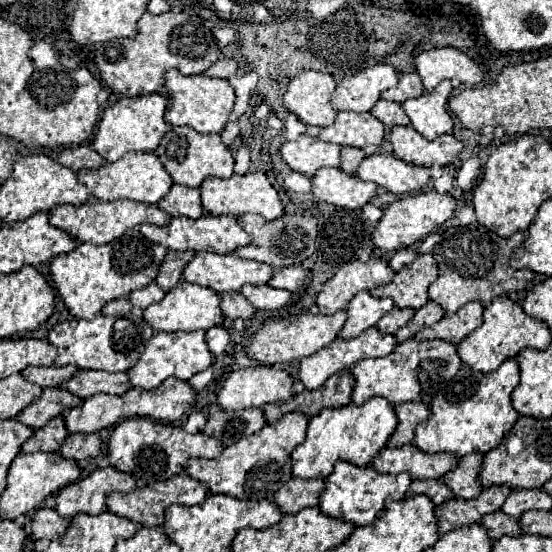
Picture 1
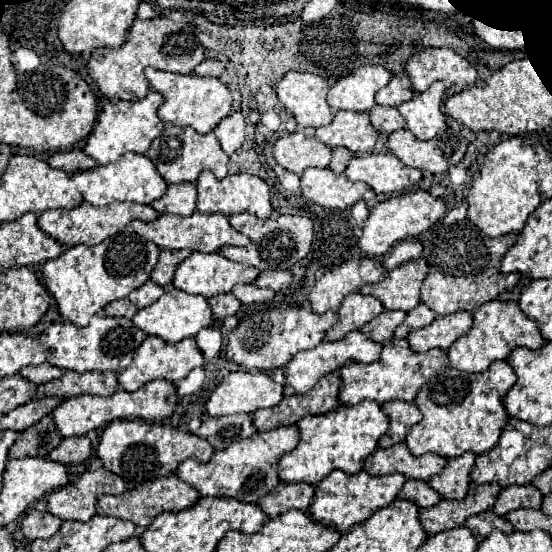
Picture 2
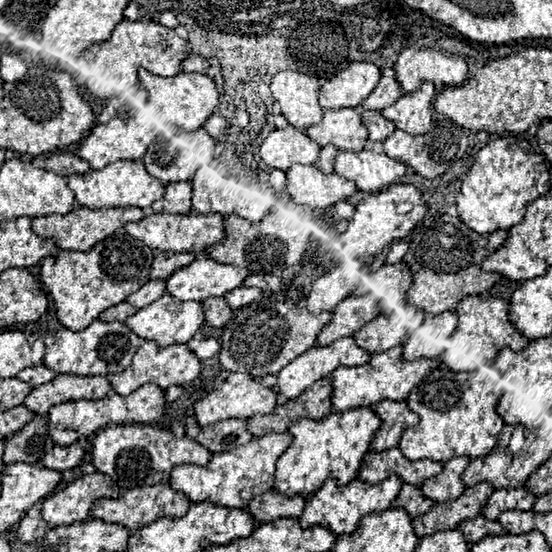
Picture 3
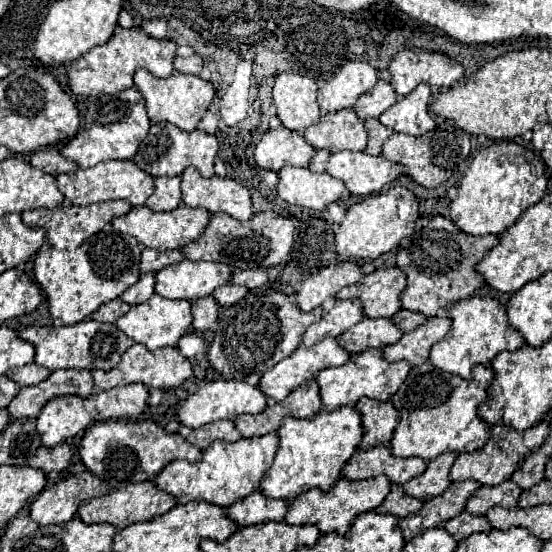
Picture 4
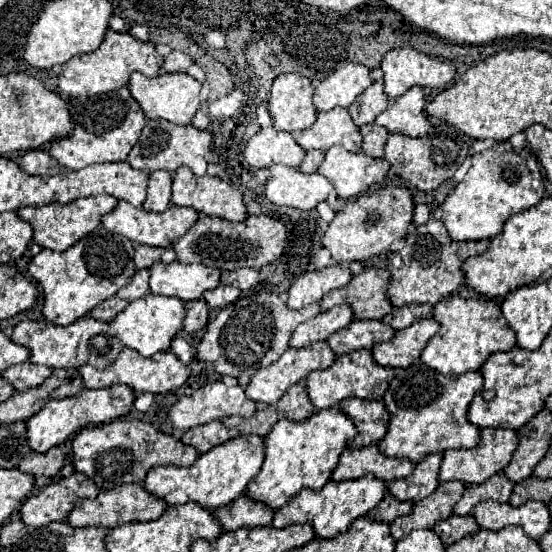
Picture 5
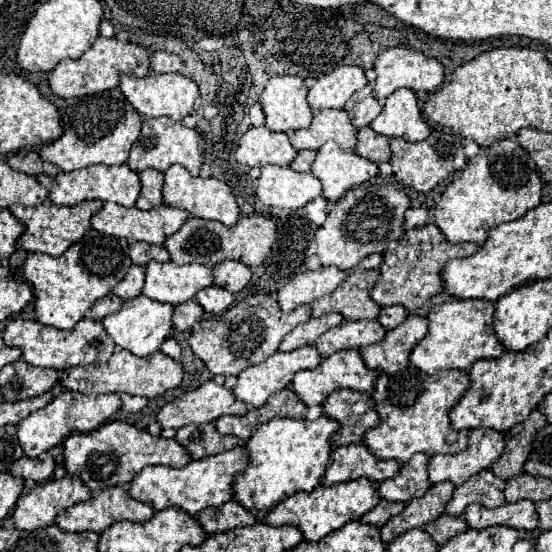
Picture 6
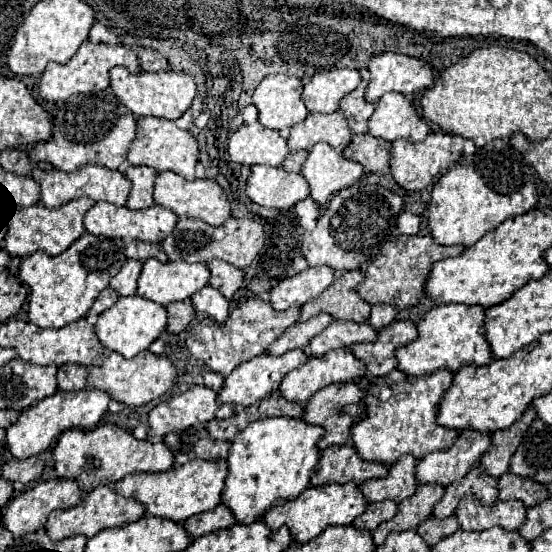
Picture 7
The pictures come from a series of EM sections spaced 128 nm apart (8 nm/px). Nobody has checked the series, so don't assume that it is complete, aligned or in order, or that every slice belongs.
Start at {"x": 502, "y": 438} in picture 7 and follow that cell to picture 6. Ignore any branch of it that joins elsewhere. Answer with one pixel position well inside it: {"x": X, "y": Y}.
{"x": 519, "y": 440}

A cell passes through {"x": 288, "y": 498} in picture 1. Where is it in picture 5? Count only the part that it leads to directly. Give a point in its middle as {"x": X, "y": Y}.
{"x": 244, "y": 512}

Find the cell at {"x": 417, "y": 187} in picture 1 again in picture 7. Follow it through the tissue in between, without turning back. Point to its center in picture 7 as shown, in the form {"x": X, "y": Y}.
{"x": 327, "y": 172}

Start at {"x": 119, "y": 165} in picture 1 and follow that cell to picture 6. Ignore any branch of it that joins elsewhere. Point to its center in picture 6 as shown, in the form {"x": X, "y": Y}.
{"x": 118, "y": 184}

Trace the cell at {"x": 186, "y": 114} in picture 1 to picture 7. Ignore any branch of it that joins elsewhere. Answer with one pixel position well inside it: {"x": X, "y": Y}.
{"x": 167, "y": 94}

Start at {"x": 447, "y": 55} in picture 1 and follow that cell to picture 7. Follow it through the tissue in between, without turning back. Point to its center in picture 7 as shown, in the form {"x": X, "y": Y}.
{"x": 392, "y": 72}

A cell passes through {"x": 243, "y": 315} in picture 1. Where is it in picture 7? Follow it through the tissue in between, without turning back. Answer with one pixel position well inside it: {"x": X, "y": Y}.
{"x": 180, "y": 314}

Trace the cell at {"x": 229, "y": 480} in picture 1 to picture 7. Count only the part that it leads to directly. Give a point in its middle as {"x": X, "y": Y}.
{"x": 183, "y": 492}

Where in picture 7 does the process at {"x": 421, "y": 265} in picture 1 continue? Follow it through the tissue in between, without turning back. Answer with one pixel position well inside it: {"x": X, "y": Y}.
{"x": 342, "y": 300}

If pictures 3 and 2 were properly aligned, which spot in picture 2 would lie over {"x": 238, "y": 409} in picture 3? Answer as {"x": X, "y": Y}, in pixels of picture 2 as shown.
{"x": 234, "y": 406}

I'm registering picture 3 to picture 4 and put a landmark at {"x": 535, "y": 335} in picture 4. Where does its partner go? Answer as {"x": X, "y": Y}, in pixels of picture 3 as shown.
{"x": 531, "y": 332}

